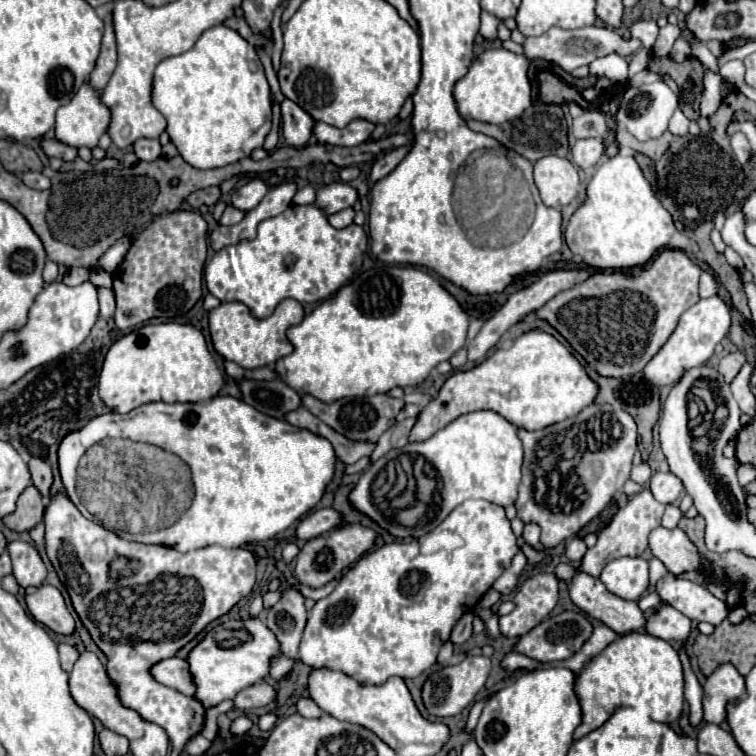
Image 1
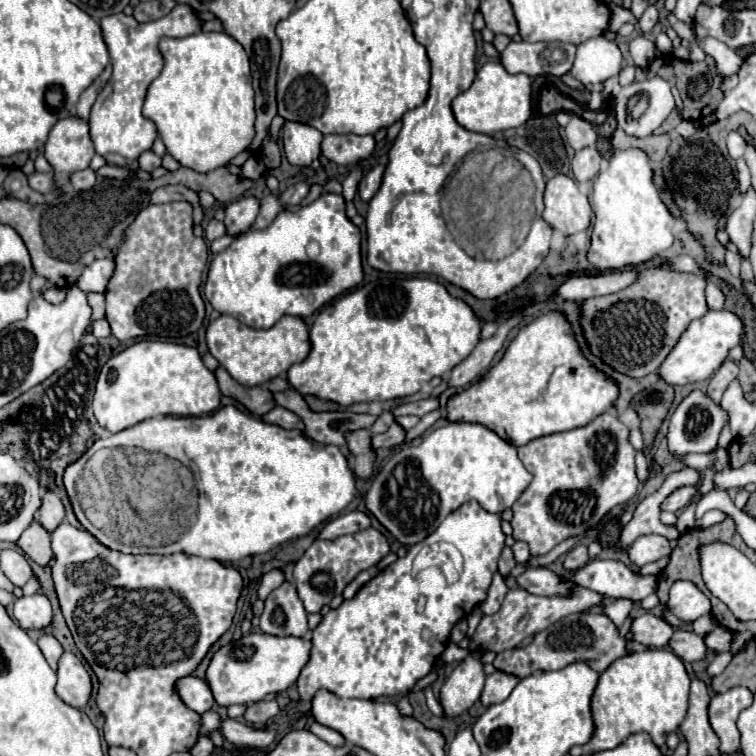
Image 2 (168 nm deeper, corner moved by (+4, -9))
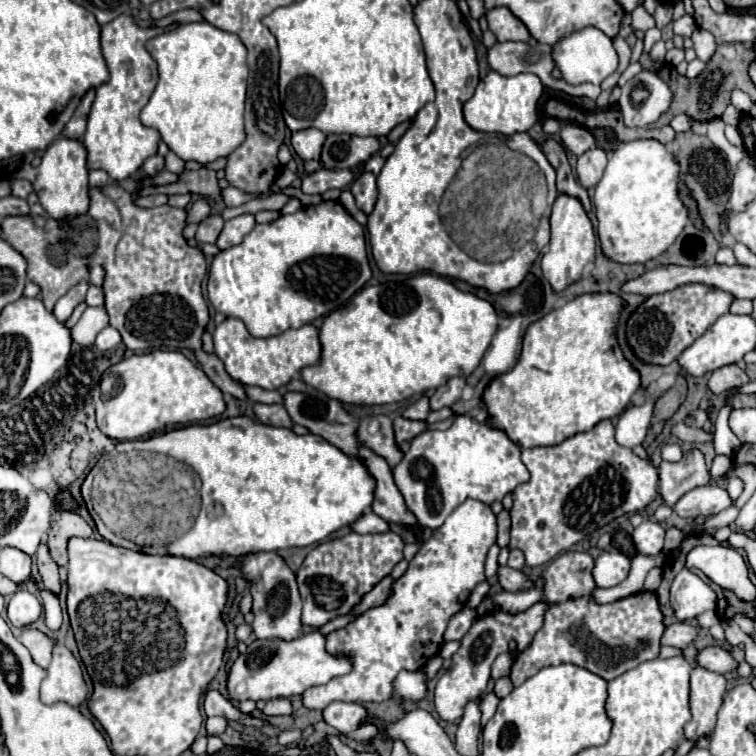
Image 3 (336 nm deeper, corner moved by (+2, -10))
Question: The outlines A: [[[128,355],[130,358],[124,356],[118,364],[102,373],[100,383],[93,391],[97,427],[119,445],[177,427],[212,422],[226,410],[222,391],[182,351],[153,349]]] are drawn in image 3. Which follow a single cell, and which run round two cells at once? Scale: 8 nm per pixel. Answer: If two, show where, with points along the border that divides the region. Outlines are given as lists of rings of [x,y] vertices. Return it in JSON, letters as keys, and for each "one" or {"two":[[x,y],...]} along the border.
{"A":"one"}

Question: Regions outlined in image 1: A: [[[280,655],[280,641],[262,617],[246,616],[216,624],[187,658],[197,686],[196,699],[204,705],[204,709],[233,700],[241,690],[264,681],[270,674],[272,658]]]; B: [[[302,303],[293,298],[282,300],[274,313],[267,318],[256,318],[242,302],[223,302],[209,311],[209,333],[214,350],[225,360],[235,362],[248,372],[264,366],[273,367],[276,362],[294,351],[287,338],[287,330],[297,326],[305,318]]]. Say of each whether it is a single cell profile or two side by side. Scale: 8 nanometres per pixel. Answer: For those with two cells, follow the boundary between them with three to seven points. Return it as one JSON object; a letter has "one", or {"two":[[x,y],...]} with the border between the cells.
{"A":"one","B":"one"}

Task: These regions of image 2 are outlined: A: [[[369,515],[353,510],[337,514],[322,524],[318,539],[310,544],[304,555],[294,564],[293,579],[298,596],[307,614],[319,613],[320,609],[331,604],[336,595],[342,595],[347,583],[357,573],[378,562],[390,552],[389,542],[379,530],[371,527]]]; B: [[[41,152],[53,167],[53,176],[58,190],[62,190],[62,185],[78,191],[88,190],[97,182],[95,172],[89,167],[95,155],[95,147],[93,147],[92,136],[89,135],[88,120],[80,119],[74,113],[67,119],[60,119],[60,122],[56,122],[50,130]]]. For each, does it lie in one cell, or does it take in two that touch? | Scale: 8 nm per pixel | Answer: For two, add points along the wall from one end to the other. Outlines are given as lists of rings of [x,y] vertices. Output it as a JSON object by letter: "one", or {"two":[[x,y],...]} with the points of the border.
{"A":{"two":[[370,526],[332,539],[318,539]]},"B":{"two":[[88,167],[74,170],[68,176],[68,185]]}}

